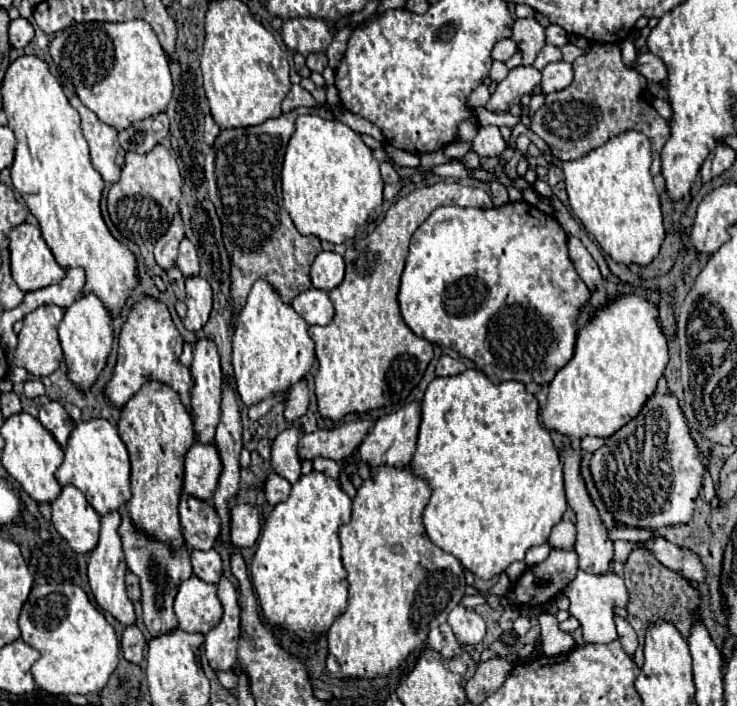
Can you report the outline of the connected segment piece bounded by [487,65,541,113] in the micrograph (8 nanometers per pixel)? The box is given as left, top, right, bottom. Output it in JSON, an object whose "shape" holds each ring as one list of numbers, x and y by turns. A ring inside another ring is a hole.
{"shape":[[519,65,509,71,509,75,497,85,495,93,491,95,487,109,493,113,507,113,511,105,519,103,519,99,525,93,531,93,541,81,541,71,537,71,533,65,525,67]]}

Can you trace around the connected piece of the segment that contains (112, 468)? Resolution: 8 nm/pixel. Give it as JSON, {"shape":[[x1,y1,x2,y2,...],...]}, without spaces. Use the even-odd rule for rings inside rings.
{"shape":[[107,419,81,421,73,427,63,453,63,463,55,471,55,477,61,485,79,487,99,515,105,515,113,509,123,509,123,505,131,497,129,453,117,433,117,427,113,427]]}

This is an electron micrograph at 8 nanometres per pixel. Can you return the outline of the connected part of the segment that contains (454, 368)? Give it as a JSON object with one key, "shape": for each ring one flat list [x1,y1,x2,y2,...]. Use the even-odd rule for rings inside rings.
{"shape":[[441,355,435,373,437,373,437,375,443,375,443,377,449,377,449,375,459,375,459,373,463,373,465,369,467,369,467,367,465,367,463,361,451,359,449,355]]}

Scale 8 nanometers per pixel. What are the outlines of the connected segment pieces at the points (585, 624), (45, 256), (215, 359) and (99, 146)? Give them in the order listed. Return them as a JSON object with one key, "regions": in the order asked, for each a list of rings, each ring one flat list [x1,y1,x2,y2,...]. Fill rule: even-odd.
{"regions":[[[579,571,575,581,567,585,563,595,569,599,571,607,569,613,577,617,583,629,583,641,585,643,609,643,617,639,615,631,615,607,627,607,629,595,623,579,615,573,605,575,591,575,585,571]],[[21,223,9,231,9,259,11,259,11,275,23,293,53,285,61,281,61,277,65,275,65,269,55,261,51,249,47,247,41,229,31,223]],[[211,339,195,341,193,363,191,363,193,383,193,419,199,441,209,443,215,437,215,427,221,417,221,365,219,353]],[[75,95,71,105,77,109,81,117,81,131,89,143,91,165,101,173,103,181,115,183,119,179,121,169,115,165,115,157,119,151,117,131,97,119,97,115]]]}

